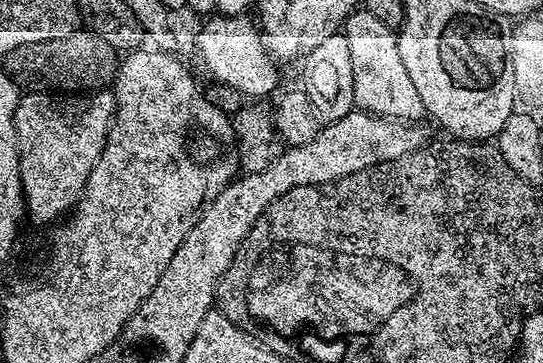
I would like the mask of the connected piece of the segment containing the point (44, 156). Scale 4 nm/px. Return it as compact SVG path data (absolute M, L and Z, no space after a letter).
M31 96L19 108L17 125L17 148L19 151L19 173L23 187L23 203L28 217L50 225L71 211L83 193L85 182L101 158L101 150L111 129L107 122L111 110L110 96L95 96L88 100L49 100L43 96Z

